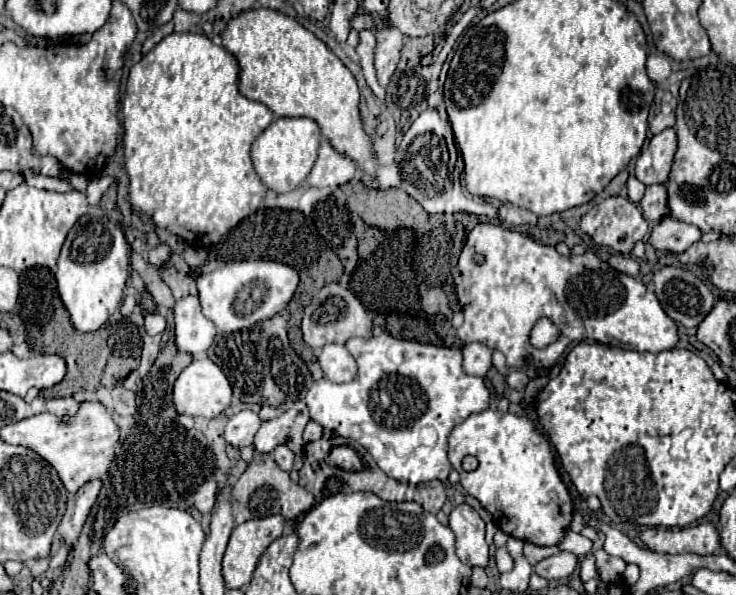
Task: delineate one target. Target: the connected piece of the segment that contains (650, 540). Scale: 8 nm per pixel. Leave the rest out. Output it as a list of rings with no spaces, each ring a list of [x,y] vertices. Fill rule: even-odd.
[[[700,522],[698,526],[688,526],[688,528],[648,528],[642,532],[642,542],[662,554],[684,554],[684,552],[694,552],[694,554],[712,554],[720,546],[720,536],[714,524],[710,522]]]

